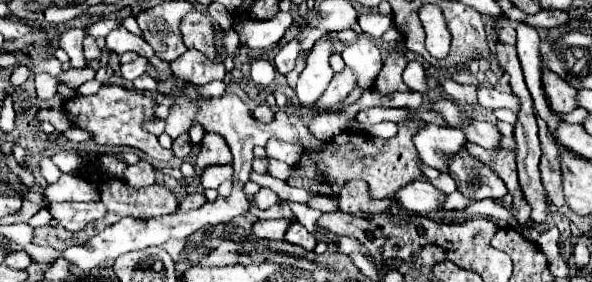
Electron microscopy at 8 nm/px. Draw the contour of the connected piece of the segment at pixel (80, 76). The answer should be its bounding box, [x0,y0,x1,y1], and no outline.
[57,68,95,88]

